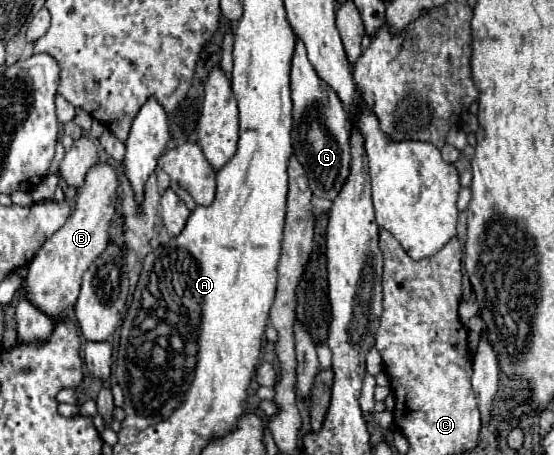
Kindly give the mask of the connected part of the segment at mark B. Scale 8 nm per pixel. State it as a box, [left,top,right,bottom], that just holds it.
[26,161,118,321]

